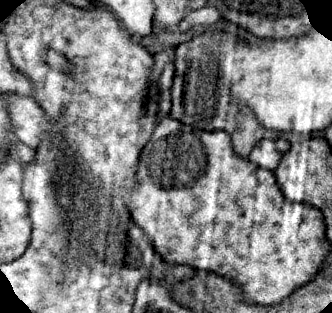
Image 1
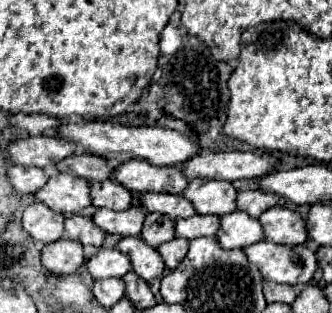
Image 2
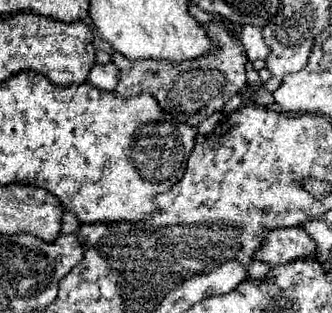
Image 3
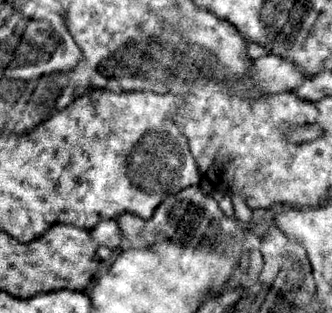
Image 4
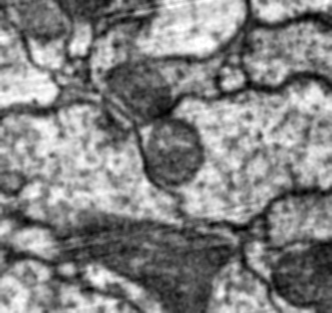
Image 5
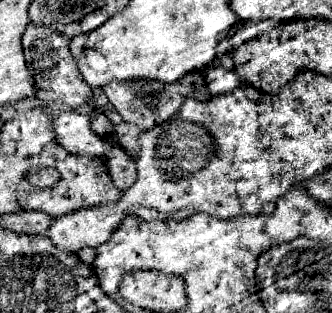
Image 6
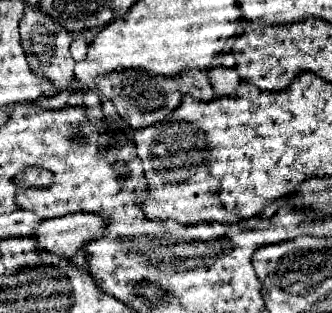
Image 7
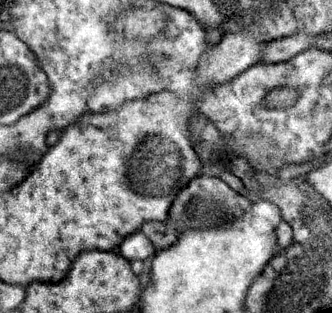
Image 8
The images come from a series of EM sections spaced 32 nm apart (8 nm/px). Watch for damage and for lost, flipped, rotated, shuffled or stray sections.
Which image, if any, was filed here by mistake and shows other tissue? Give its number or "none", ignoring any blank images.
2

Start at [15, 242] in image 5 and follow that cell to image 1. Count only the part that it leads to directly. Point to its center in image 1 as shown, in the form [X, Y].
[28, 120]

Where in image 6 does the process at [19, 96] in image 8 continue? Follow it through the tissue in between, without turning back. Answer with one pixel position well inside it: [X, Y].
[308, 290]

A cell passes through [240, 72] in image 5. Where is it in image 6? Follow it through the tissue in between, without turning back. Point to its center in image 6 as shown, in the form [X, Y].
[221, 82]

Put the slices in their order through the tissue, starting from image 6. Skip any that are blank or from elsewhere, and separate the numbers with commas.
6, 8, 7, 4, 1, 3, 5

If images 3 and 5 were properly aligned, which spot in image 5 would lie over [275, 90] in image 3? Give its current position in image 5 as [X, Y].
[59, 86]

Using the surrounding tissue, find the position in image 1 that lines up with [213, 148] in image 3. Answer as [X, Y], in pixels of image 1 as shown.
[143, 113]

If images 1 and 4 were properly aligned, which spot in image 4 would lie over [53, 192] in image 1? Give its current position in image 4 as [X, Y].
[210, 47]

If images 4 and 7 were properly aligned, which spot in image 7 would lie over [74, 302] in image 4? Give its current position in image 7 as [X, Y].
[260, 12]

